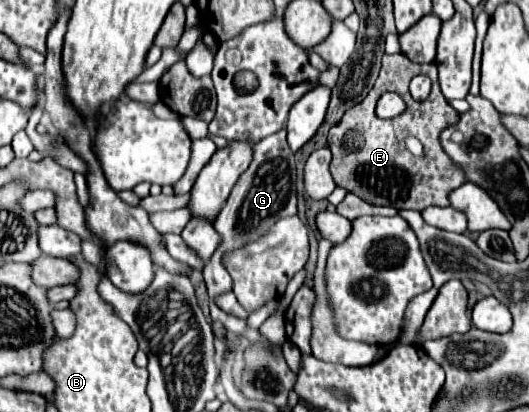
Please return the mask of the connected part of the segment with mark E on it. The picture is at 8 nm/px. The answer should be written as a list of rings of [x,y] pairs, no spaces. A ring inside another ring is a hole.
[[[404,53],[384,55],[380,77],[372,91],[358,105],[350,107],[340,123],[336,123],[328,133],[328,145],[332,151],[332,177],[336,185],[372,205],[388,205],[396,207],[398,211],[424,211],[430,205],[446,207],[450,205],[448,195],[466,183],[464,169],[450,161],[446,151],[440,147],[440,133],[446,127],[456,125],[458,119],[460,113],[440,91],[438,69],[434,63],[418,65]],[[418,73],[428,73],[432,79],[432,91],[424,101],[414,101],[408,91],[410,79]],[[386,91],[398,93],[408,105],[408,109],[394,119],[380,119],[374,113],[376,99],[380,99],[380,95]]]

